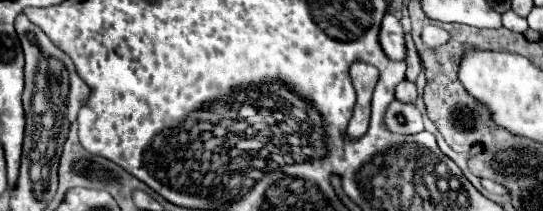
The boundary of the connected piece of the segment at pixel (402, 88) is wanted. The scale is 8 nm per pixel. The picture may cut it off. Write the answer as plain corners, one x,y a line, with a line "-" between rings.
401,81
395,87
395,99
401,101
401,103
415,103
415,99
417,99
417,87
415,87
415,83

